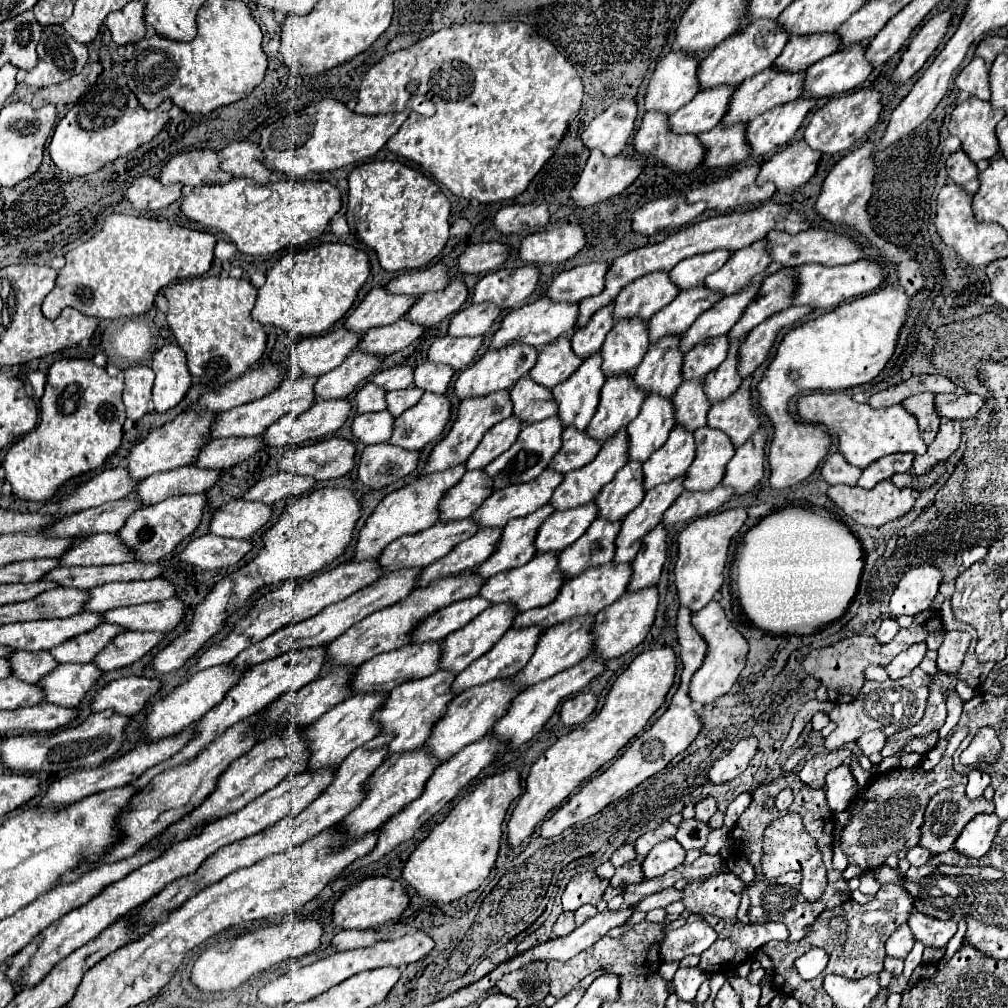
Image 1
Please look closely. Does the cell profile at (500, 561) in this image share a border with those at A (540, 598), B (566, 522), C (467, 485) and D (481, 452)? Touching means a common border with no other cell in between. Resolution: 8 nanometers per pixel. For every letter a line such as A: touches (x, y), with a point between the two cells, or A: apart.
A: touches (511, 568)
B: touches (536, 534)
C: apart
D: apart

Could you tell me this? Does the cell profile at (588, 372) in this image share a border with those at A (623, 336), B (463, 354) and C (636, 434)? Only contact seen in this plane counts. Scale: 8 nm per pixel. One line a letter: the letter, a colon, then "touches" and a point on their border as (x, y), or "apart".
A: touches (600, 365)
B: apart
C: apart

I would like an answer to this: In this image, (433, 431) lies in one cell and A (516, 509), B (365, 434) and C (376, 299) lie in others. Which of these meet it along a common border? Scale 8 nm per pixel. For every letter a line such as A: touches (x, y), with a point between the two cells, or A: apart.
A: apart
B: touches (392, 429)
C: apart

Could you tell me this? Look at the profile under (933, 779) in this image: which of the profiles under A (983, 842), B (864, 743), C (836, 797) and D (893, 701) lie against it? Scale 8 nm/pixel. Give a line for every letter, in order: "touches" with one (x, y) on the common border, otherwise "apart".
A: apart
B: apart
C: touches (852, 800)
D: apart

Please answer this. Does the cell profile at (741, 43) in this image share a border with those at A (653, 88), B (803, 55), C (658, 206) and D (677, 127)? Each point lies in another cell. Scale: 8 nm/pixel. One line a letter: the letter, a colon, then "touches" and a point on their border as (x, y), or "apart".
A: touches (695, 75)
B: touches (780, 52)
C: apart
D: touches (717, 86)

